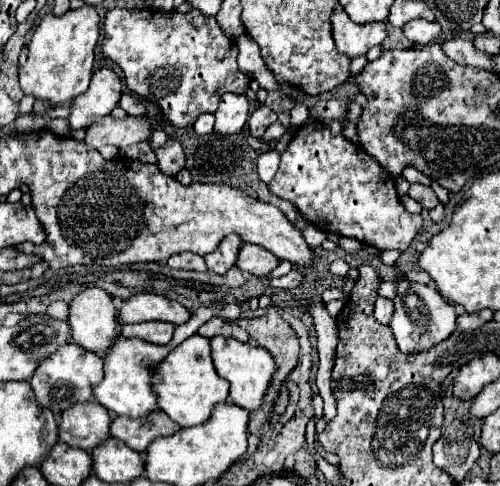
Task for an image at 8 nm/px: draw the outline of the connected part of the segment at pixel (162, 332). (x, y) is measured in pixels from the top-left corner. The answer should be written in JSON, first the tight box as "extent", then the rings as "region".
{"extent":[122,321,174,345],"region":[[[164,321],[138,323],[138,325],[124,325],[122,327],[122,335],[124,337],[138,337],[138,339],[154,343],[154,345],[170,343],[172,333],[174,333],[174,325],[172,323],[164,323]]]}

